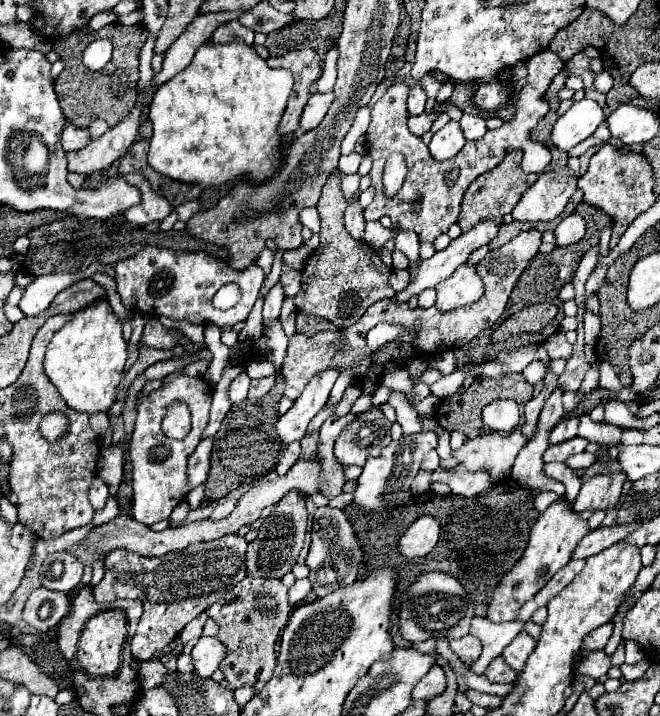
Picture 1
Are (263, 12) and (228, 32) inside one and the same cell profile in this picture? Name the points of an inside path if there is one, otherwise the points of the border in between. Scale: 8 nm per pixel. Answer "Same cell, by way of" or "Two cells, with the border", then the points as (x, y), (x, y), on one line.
Two cells, with the border (238, 20), (242, 25), (248, 27), (248, 29), (252, 29), (252, 31), (255, 31), (255, 33)

